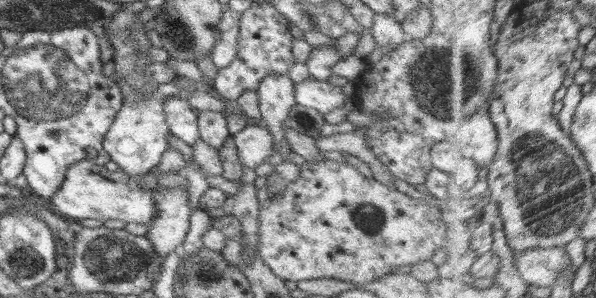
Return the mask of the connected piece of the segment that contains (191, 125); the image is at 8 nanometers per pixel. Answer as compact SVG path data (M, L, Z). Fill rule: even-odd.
M177 96L167 97L162 102L162 115L166 119L169 132L182 139L187 145L192 146L201 138L197 114L190 107L187 99L180 99Z

